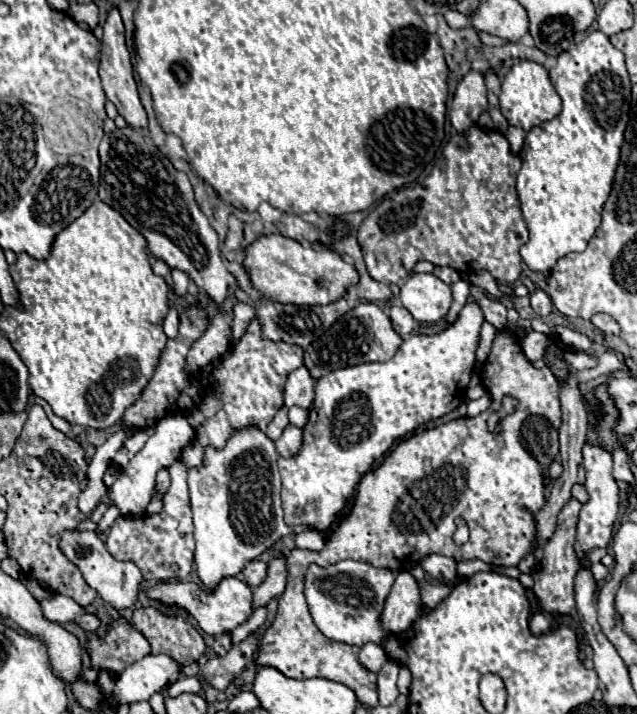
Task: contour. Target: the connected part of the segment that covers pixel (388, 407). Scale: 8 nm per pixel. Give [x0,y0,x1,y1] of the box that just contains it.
[279,301,483,529]

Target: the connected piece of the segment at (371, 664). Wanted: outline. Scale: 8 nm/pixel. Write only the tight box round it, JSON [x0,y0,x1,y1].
[359,643,387,673]

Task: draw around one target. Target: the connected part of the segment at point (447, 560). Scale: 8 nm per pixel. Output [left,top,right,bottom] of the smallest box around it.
[421,555,457,583]

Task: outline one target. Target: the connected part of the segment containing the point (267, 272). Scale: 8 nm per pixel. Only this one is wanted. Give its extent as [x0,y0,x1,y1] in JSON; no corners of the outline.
[245,233,359,305]

